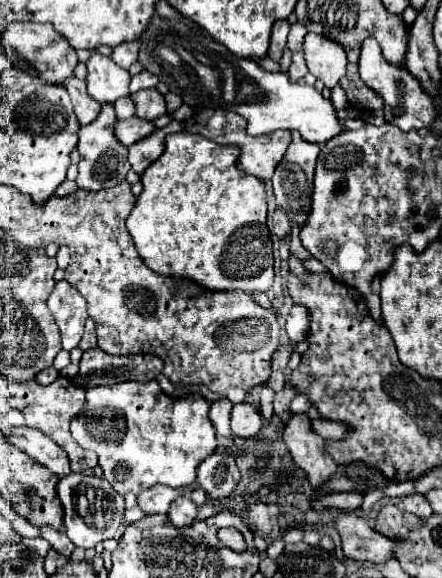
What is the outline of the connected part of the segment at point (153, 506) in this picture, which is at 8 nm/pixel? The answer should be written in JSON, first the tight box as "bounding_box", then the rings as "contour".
{"bounding_box":[138,482,200,514],"contour":[[[194,482],[190,488],[166,488],[164,484],[156,484],[154,488],[148,488],[146,492],[138,494],[138,506],[146,512],[146,514],[166,514],[170,504],[182,496],[182,494],[190,494],[192,490],[200,488],[198,482]]]}

